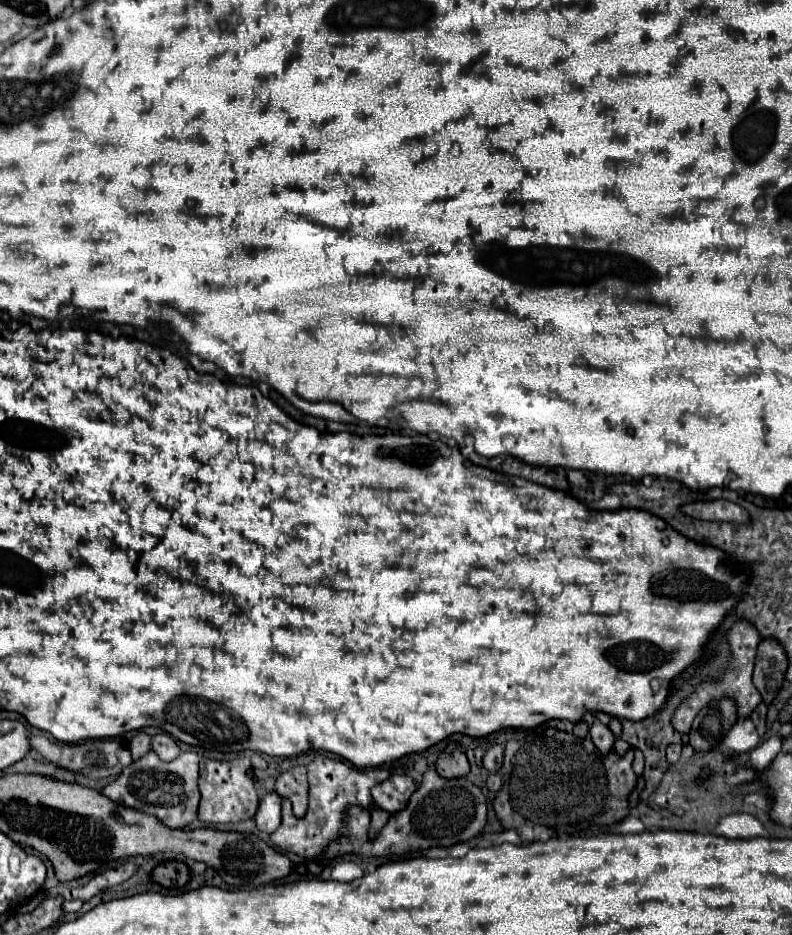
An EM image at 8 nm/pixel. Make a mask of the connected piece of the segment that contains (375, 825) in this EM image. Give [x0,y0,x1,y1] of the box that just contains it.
[369,807,389,839]

